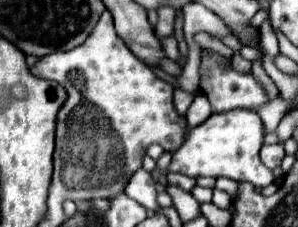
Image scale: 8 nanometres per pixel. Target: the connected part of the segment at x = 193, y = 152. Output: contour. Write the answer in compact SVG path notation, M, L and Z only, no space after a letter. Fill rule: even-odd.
M229 110L225 114L213 112L203 124L189 130L185 142L173 152L169 172L179 172L191 178L231 178L237 182L251 182L253 186L267 186L275 178L259 160L263 146L263 122L253 110Z

